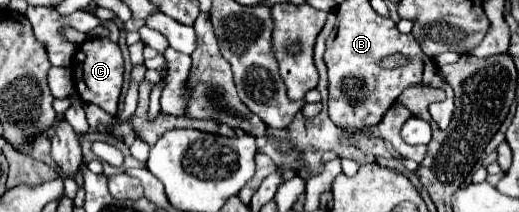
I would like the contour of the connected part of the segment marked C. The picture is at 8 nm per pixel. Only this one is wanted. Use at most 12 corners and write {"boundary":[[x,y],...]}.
{"boundary":[[79,45],[71,63],[85,103],[117,113],[123,85],[119,45]]}

